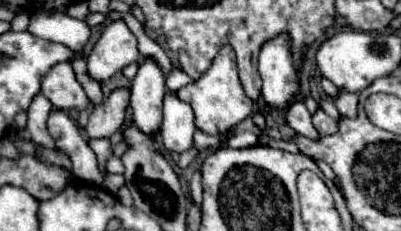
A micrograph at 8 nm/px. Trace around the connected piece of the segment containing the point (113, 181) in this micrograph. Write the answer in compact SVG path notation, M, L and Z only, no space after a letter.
M107 173L105 183L103 183L103 189L107 189L109 193L117 193L123 185L125 185L123 175L111 175L111 173Z

